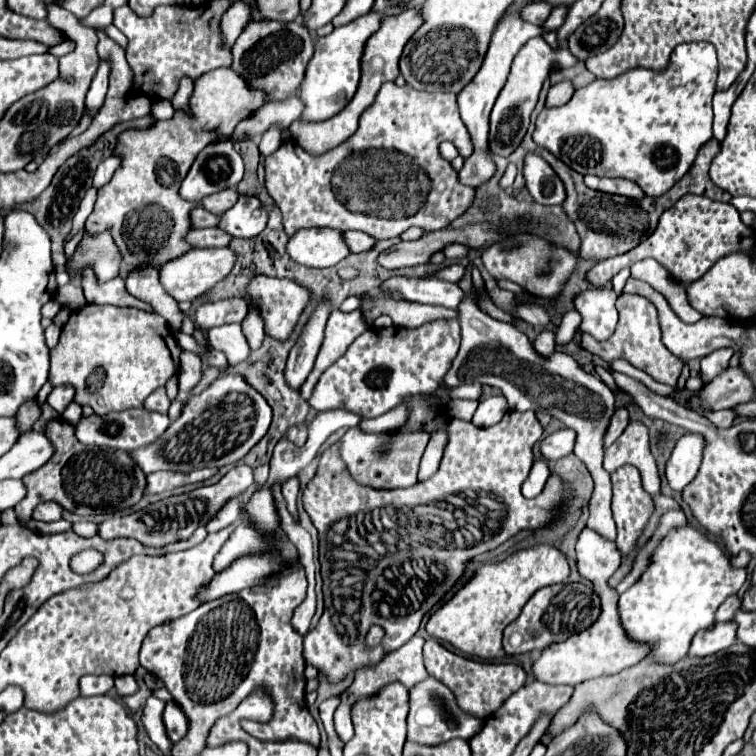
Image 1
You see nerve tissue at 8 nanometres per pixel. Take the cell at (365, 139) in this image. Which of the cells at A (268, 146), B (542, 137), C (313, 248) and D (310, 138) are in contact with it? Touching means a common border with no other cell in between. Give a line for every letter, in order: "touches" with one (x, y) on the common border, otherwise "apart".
A: touches (273, 152)
B: apart
C: touches (310, 227)
D: touches (331, 148)

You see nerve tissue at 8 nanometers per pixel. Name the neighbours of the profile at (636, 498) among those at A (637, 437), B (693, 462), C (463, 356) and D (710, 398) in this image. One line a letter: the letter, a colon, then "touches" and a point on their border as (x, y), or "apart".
A: touches (624, 465)
B: apart
C: touches (611, 508)
D: apart

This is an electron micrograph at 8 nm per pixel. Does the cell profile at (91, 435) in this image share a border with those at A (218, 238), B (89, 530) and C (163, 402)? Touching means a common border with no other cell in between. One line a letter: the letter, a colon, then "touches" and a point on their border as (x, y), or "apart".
A: apart
B: apart
C: touches (155, 411)

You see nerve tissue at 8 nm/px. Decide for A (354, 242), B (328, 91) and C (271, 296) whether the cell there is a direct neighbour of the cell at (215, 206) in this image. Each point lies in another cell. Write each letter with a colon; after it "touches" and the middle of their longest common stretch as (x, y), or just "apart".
A: apart
B: apart
C: apart

